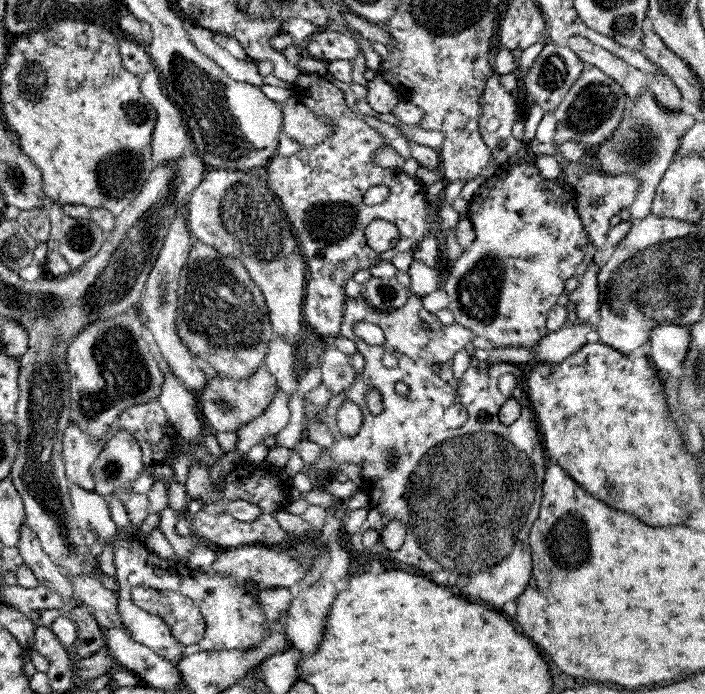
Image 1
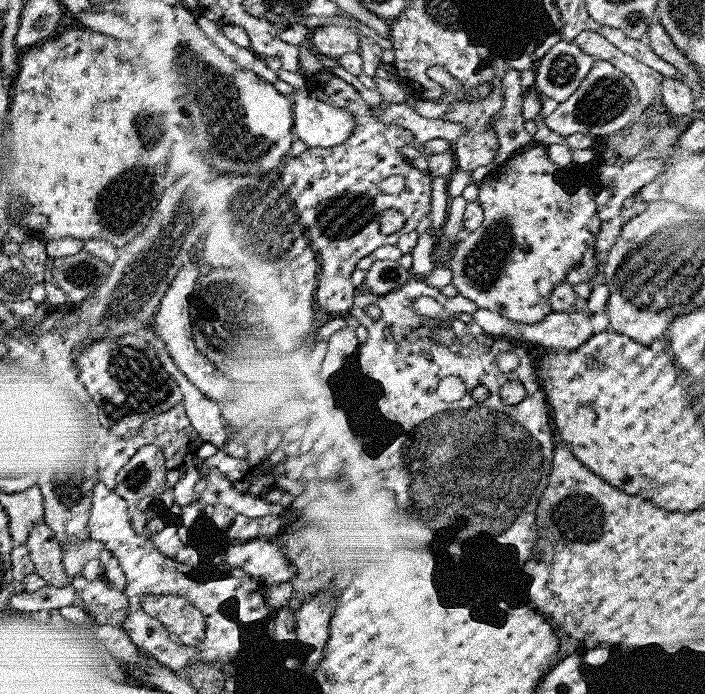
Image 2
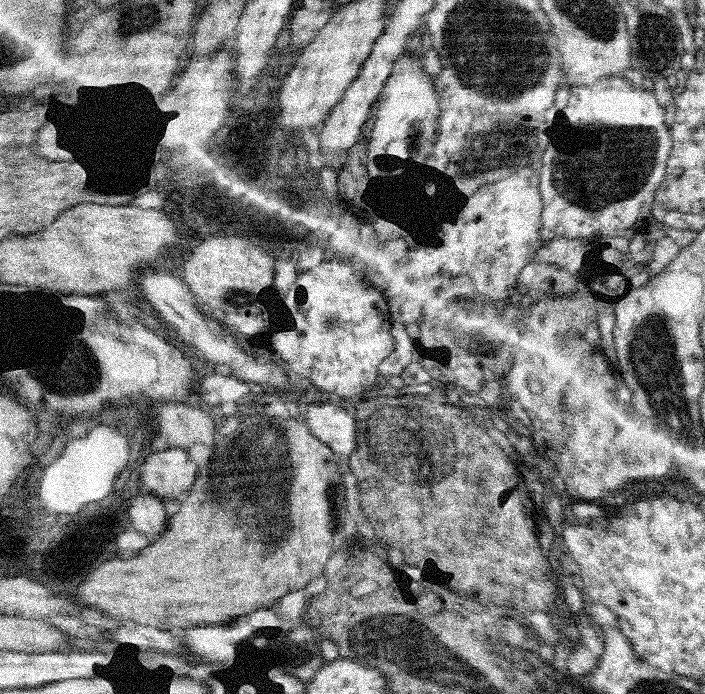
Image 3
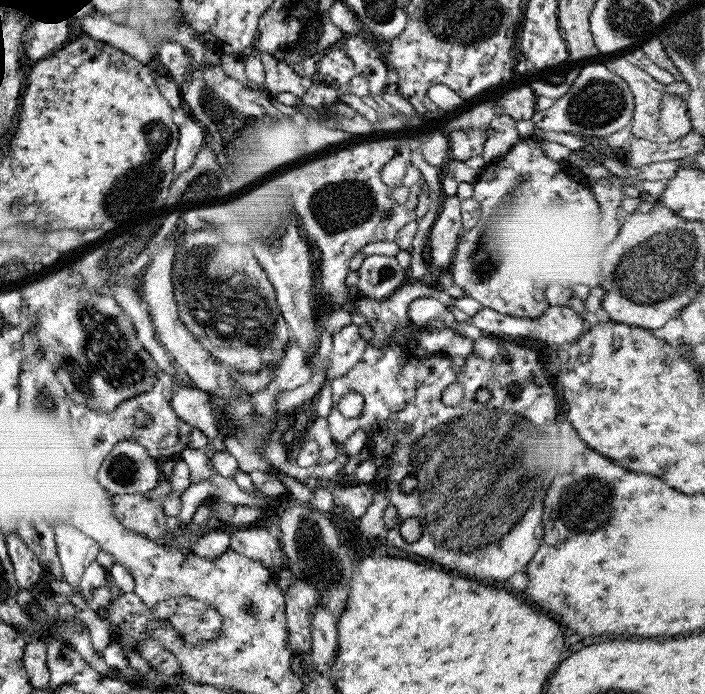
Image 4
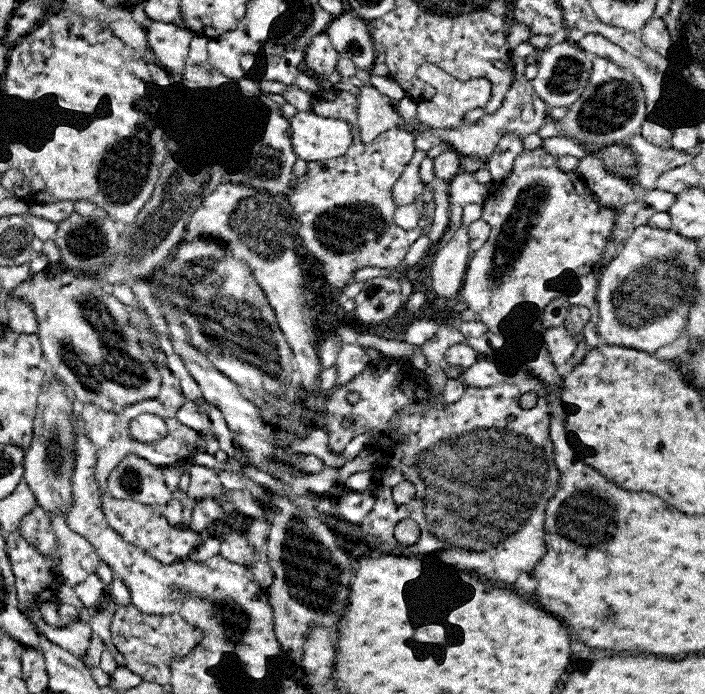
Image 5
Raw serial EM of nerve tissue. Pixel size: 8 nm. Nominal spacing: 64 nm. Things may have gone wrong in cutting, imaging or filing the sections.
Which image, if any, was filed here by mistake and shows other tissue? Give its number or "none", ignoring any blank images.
3

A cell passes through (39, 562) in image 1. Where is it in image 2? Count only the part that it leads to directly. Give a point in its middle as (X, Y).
(46, 553)

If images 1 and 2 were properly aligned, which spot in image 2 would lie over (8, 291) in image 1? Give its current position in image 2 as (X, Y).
(10, 323)

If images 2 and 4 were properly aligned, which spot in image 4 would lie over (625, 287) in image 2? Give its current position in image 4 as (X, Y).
(623, 280)

